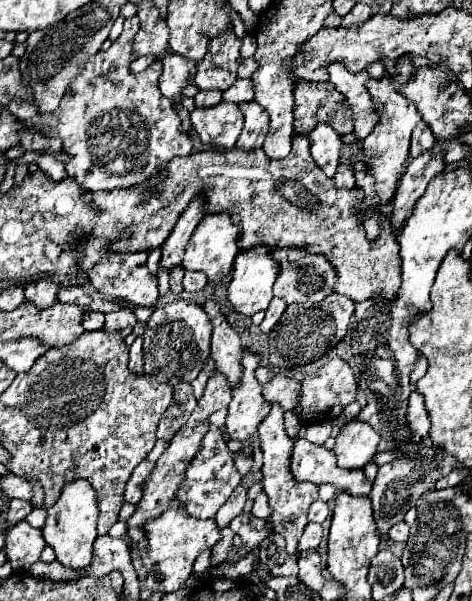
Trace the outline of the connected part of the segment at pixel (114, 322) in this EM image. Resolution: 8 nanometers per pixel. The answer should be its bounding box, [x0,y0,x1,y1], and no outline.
[104,306,136,332]

